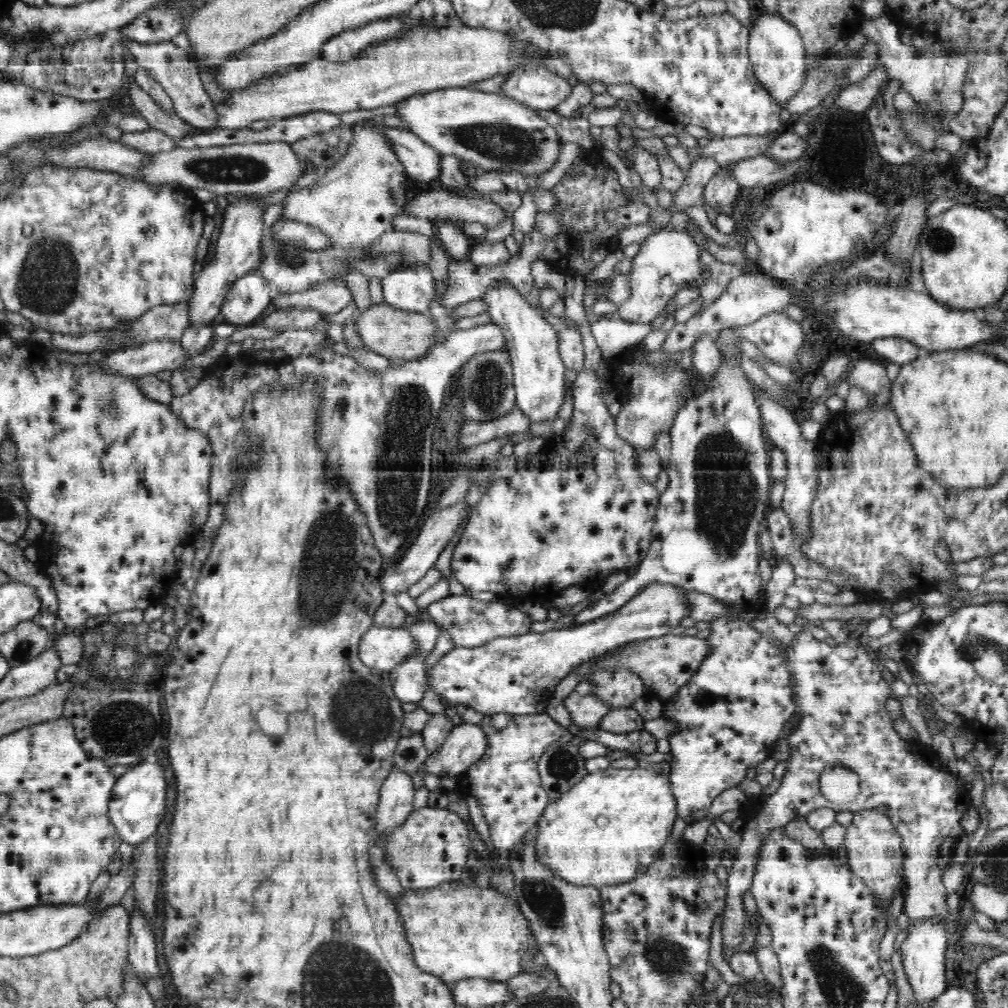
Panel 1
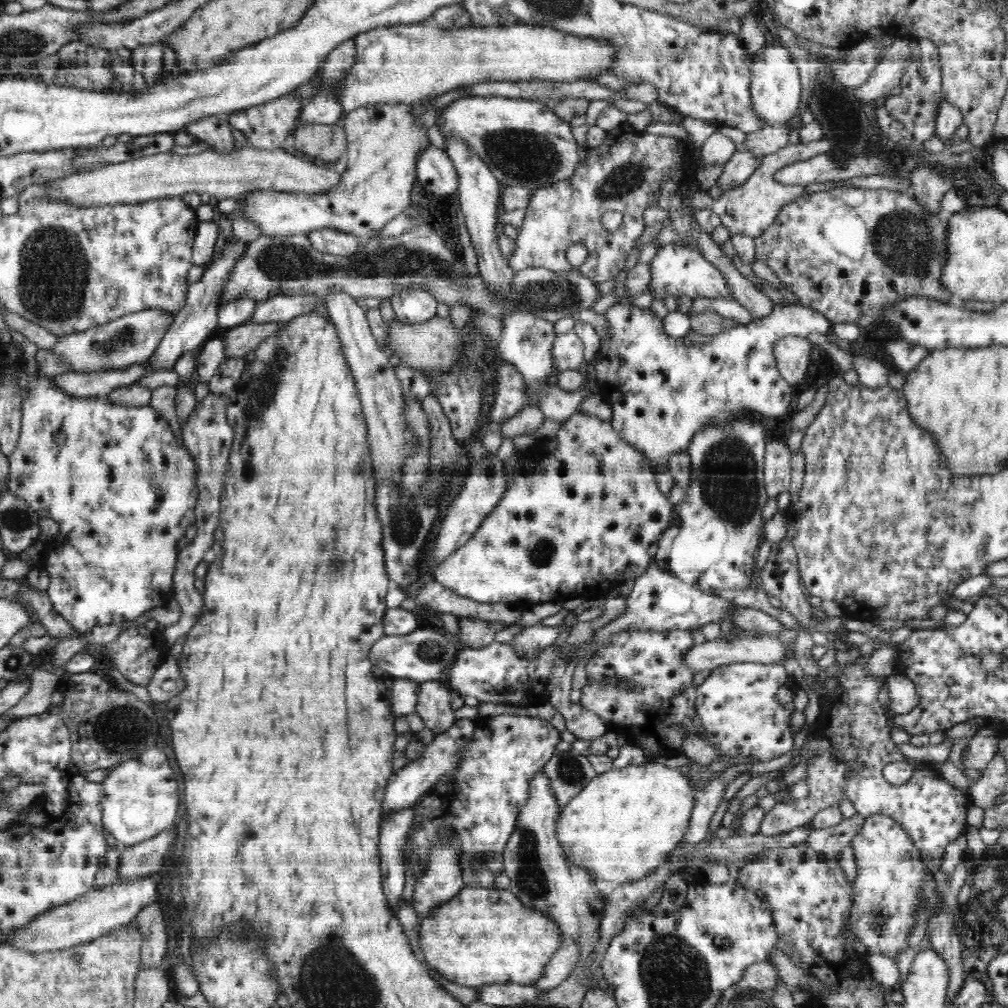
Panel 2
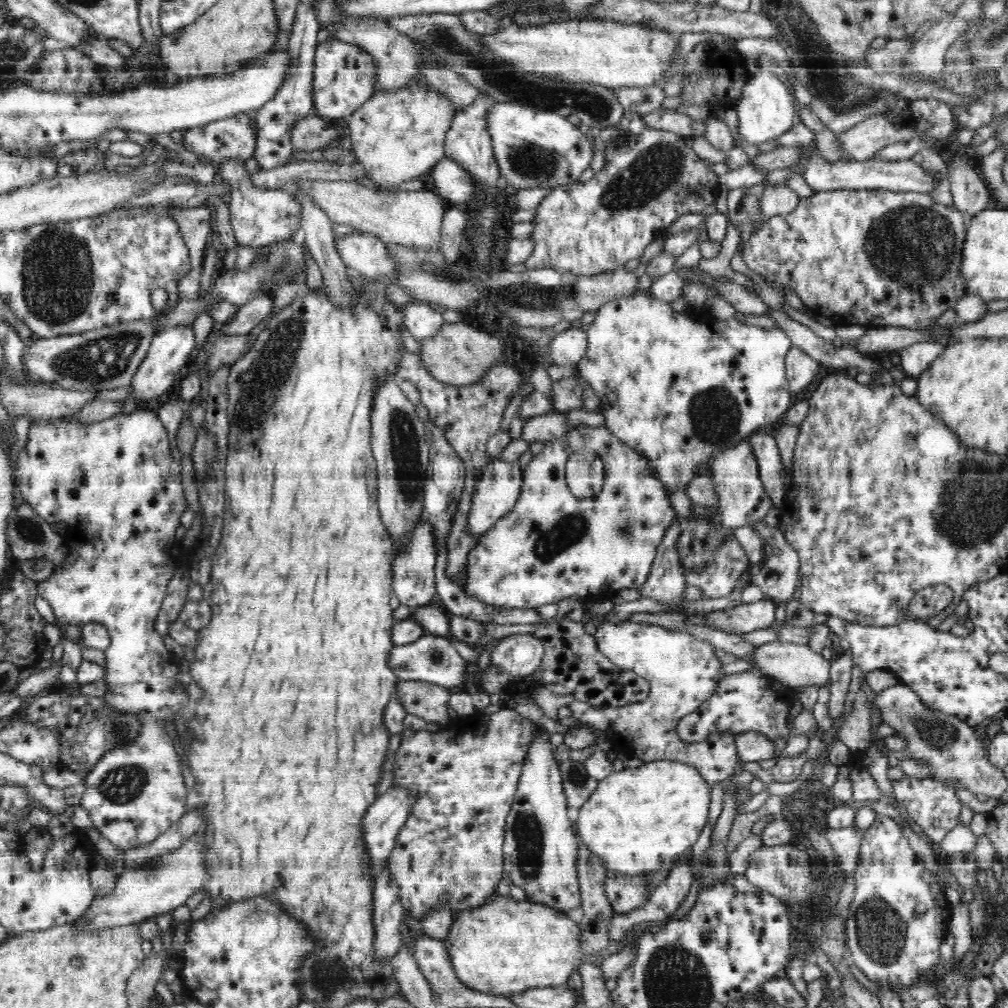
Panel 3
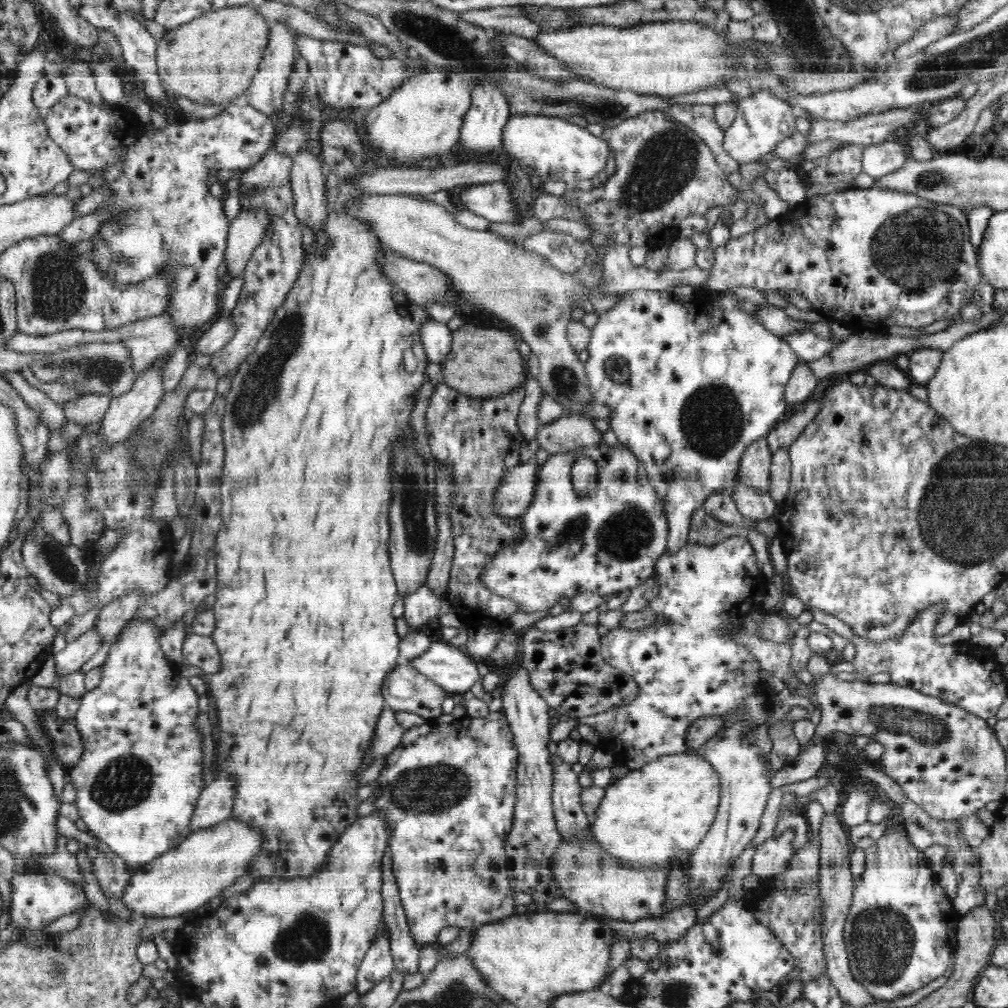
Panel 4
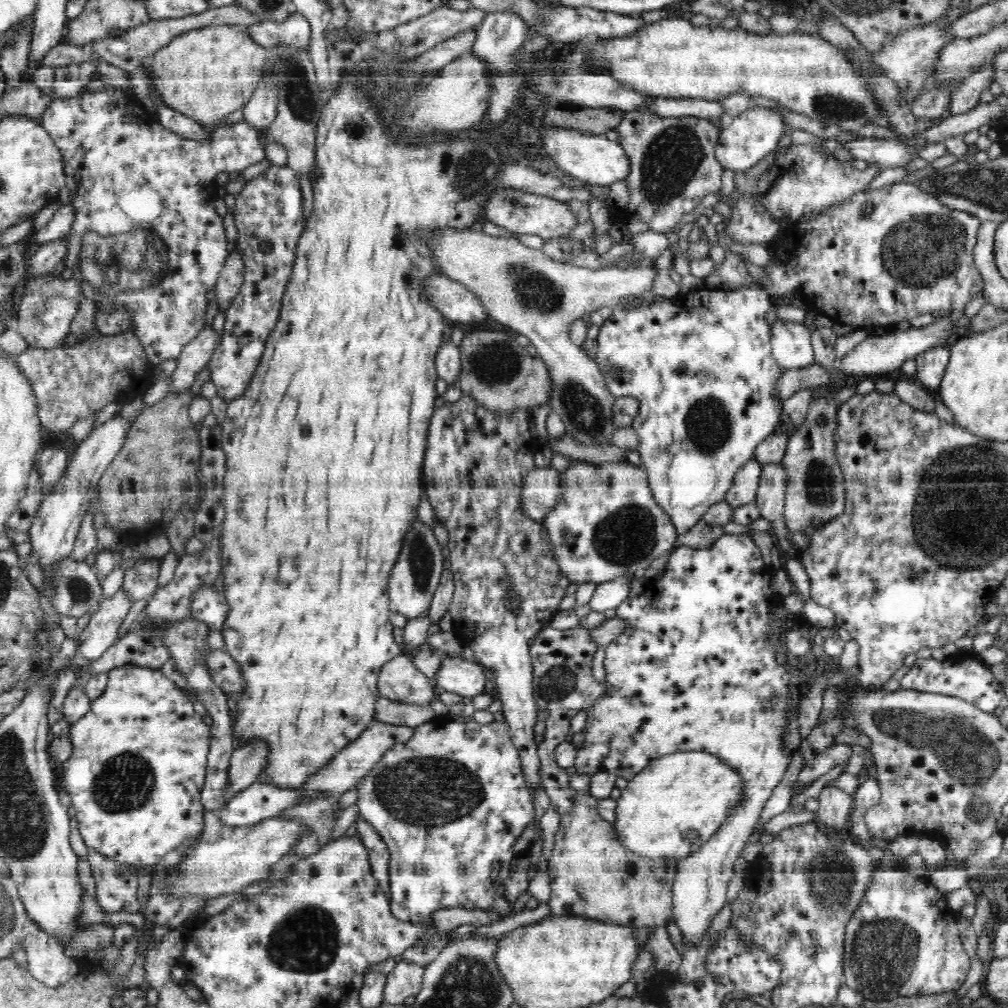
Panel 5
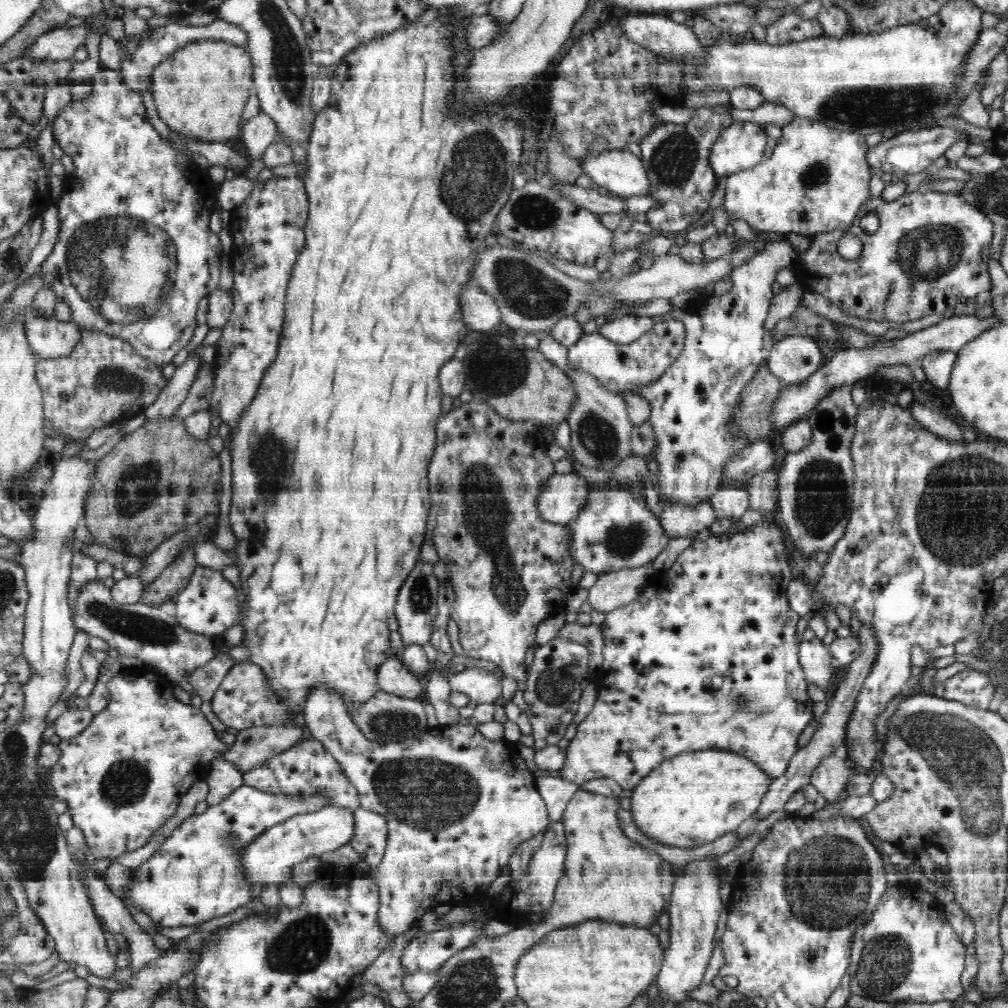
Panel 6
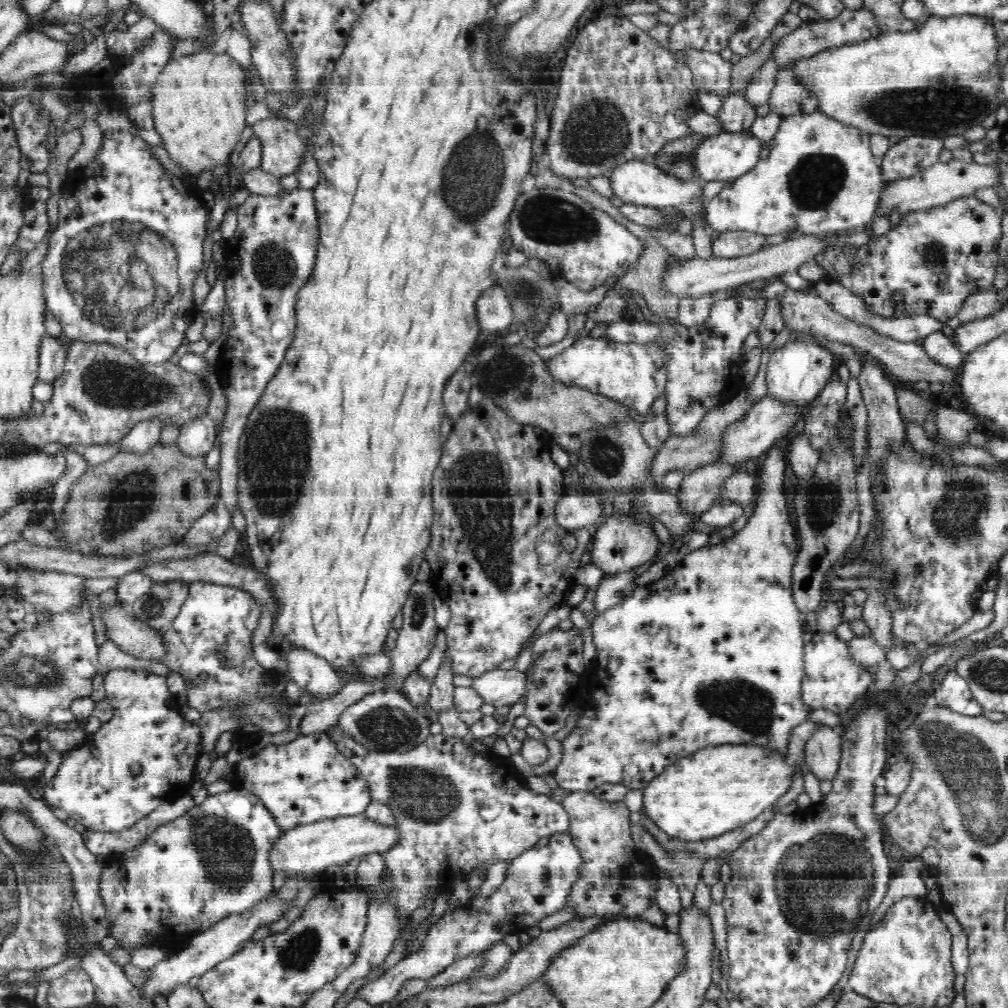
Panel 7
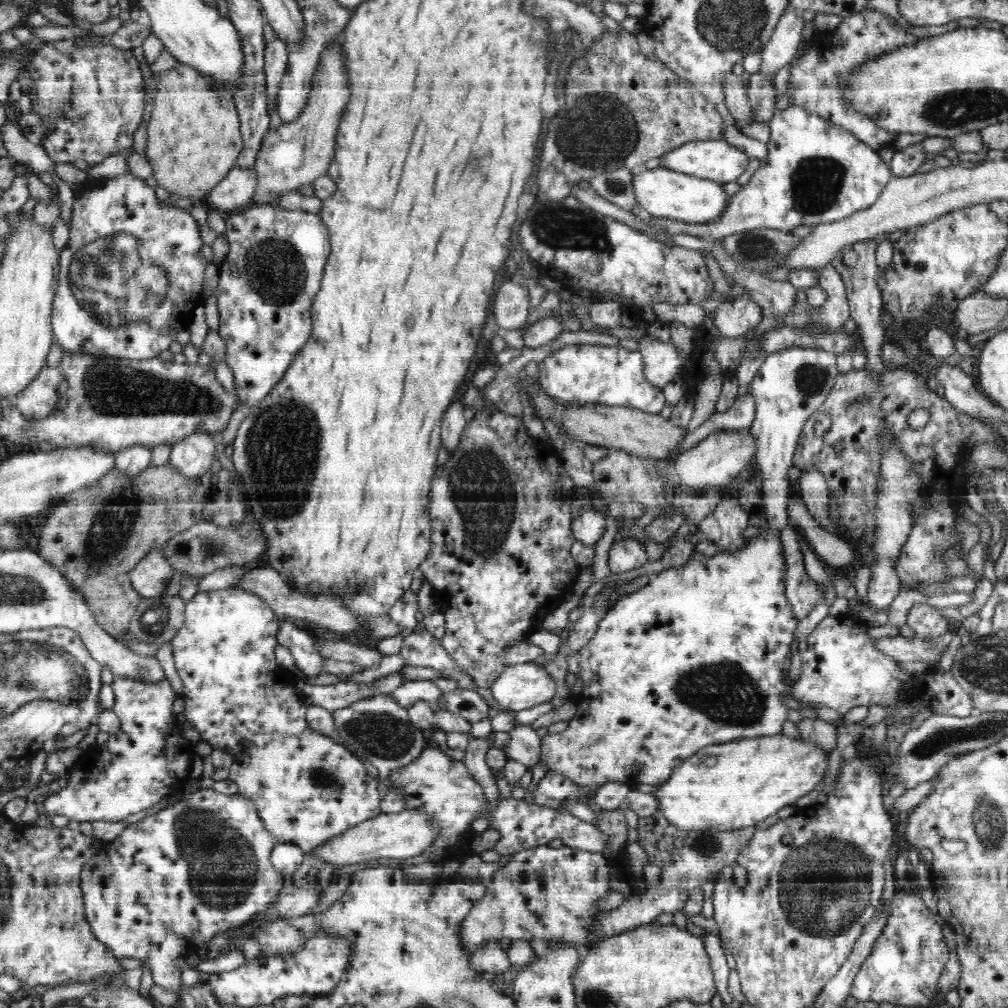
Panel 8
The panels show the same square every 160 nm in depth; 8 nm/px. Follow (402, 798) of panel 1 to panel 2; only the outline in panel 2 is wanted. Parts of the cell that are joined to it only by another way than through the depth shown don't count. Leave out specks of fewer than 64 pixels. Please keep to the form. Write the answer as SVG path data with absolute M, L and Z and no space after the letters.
M414 807L403 808L402 811L392 814L386 818L379 826L379 857L380 857L380 870L382 871L382 888L386 893L386 899L392 907L392 912L396 913L397 917L397 904L400 902L402 890L404 890L404 846L406 846L406 836L412 828L412 820L414 820Z

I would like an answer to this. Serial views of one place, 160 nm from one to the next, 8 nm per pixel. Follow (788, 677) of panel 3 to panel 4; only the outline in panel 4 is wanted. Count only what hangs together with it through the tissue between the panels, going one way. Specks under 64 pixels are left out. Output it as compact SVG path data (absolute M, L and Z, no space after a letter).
M830 672L814 677L813 687L824 714L821 714L821 721L804 751L808 751L818 742L824 742L824 738L834 730L854 736L872 737L878 744L882 744L882 758L875 763L877 769L884 776L898 782L908 800L926 810L934 820L958 821L958 836L962 836L962 840L978 852L978 846L991 831L980 821L982 808L992 800L1003 801L1007 781L1007 752L1002 749L995 735L996 719L976 716L964 708L950 704L949 701L892 682L871 683L859 677L855 681L844 681Z

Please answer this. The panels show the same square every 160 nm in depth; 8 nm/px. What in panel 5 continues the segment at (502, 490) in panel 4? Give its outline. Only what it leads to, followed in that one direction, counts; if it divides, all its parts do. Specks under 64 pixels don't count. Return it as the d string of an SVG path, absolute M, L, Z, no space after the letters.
M553 467L534 468L522 482L522 511L534 521L542 521L560 503L564 491L562 474Z

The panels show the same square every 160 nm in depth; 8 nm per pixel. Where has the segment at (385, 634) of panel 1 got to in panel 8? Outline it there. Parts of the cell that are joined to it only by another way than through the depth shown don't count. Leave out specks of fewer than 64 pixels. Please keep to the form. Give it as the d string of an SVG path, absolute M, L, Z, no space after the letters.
M530 661L507 666L490 690L502 708L518 711L549 702L557 687L541 661Z

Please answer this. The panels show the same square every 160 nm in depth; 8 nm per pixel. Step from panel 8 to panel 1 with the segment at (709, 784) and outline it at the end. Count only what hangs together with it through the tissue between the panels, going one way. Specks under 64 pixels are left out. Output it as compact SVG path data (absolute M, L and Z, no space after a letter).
M606 768L588 773L558 800L549 802L537 824L537 859L554 873L576 886L605 887L637 878L648 870L665 846L676 819L677 800L674 798L672 781L656 771Z

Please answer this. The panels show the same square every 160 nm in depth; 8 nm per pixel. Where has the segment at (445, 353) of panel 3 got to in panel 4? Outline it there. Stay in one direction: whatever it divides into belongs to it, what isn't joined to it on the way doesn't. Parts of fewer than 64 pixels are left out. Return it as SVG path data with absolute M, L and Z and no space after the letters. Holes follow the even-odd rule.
M466 324L451 332L452 344L447 359L440 364L443 382L459 393L489 398L512 392L526 380L526 366L509 331L476 328ZM476 346L486 347L476 347Z

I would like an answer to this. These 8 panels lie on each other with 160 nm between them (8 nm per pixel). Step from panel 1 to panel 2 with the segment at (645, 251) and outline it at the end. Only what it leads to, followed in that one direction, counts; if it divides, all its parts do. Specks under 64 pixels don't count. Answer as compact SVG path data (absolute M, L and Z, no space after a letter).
M670 242L659 246L656 254L648 260L650 269L652 269L652 279L647 284L649 290L656 299L664 300L668 296L677 296L686 294L690 298L696 297L716 298L731 297L729 292L729 282L722 275L720 269L706 260L699 251L691 248L690 245L680 245L678 242Z

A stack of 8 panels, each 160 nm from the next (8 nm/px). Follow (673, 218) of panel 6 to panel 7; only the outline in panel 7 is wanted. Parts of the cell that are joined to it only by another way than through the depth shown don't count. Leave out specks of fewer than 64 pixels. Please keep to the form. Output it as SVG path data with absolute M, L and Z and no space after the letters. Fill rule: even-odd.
M743 90L722 99L721 111L715 116L724 133L740 133L751 130L756 115L756 106L748 104ZM694 133L694 136L686 136L685 139L672 140L657 152L654 164L662 169L662 172L668 172L678 180L694 180L697 176L695 176L694 163L691 162L692 154L707 138Z

